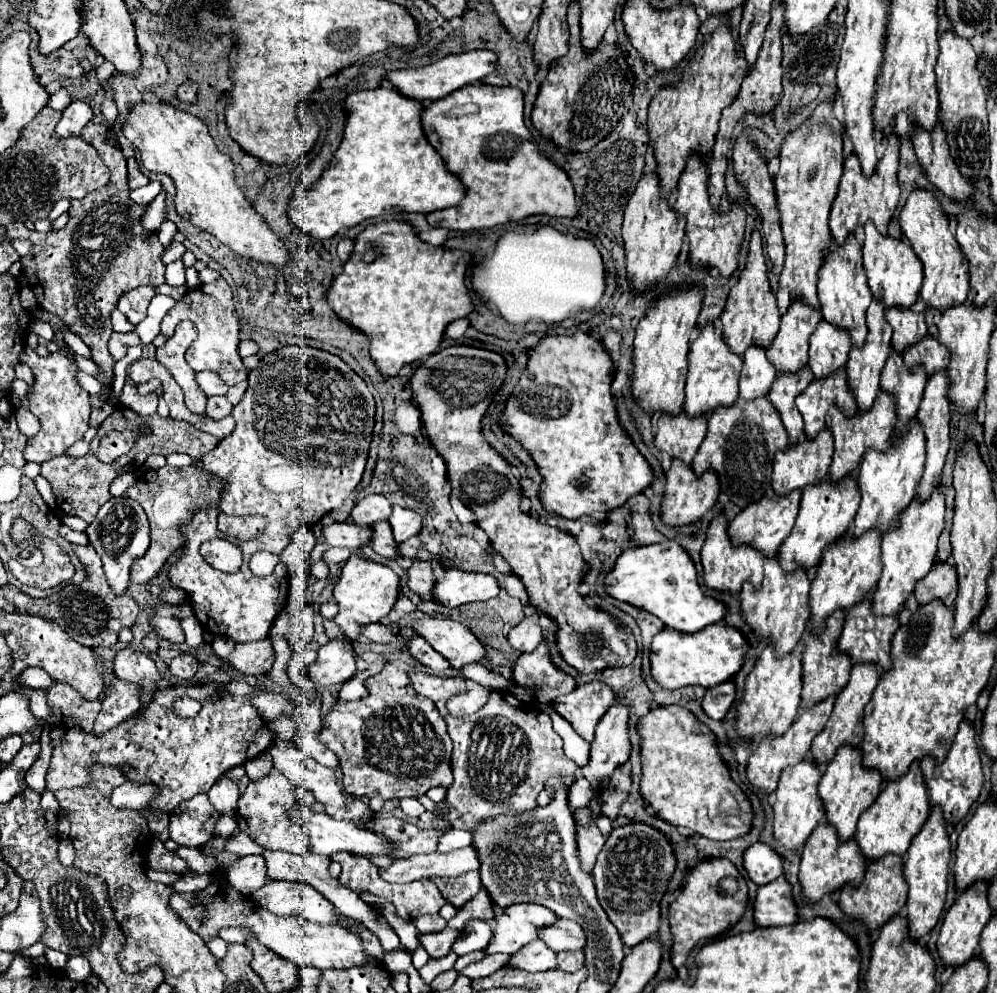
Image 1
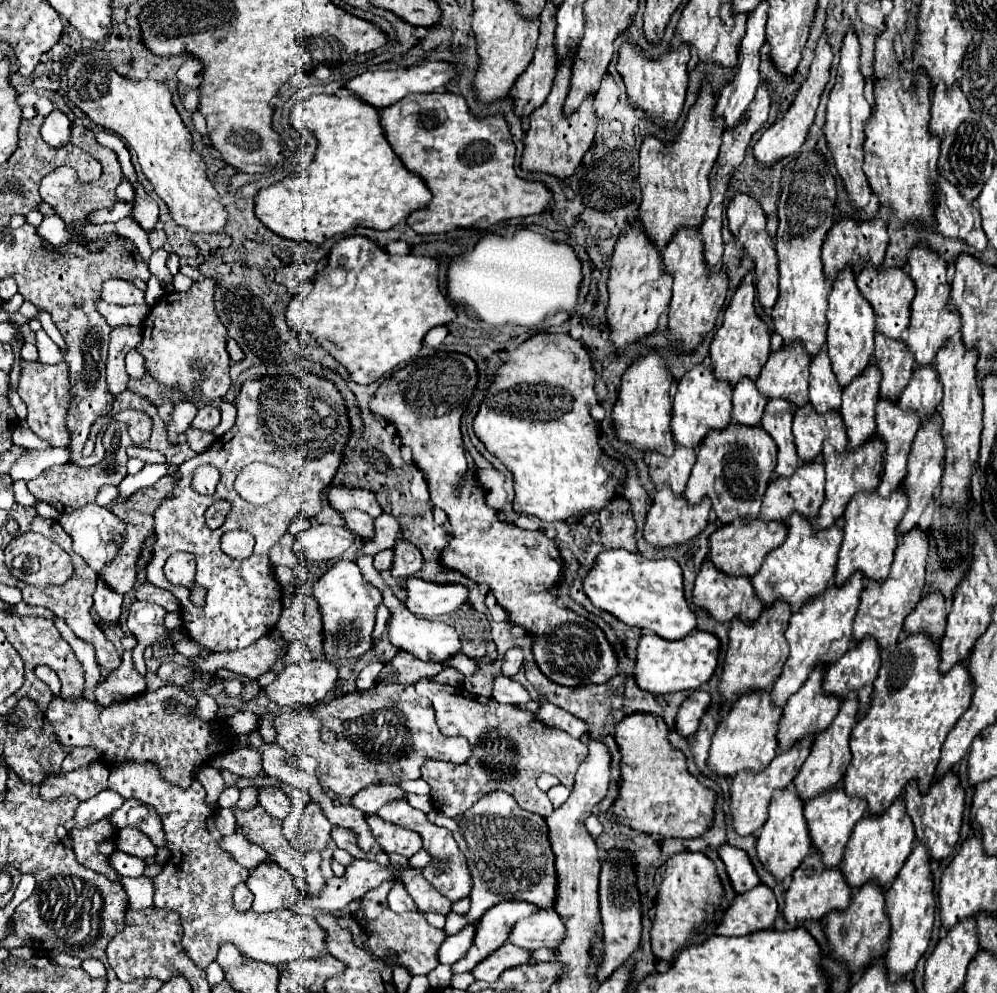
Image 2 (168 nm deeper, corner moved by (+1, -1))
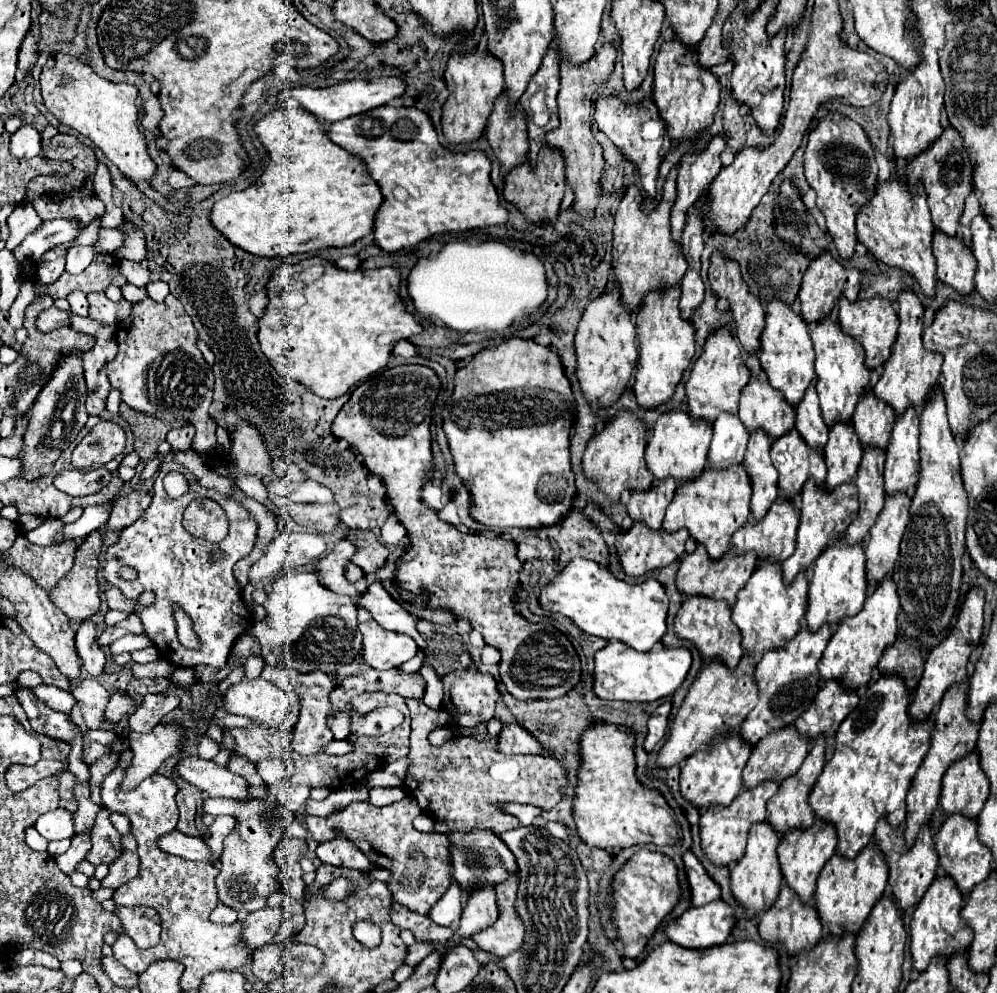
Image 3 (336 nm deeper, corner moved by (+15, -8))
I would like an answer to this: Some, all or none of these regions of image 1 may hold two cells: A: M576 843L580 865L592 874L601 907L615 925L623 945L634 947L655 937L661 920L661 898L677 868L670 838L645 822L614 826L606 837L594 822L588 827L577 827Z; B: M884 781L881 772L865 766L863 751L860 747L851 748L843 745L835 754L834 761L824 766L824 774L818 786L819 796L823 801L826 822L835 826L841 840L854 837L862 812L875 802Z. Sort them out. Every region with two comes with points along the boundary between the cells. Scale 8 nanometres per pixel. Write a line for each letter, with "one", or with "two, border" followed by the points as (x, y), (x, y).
A: two, border (606, 837), (597, 855), (590, 872)
B: one

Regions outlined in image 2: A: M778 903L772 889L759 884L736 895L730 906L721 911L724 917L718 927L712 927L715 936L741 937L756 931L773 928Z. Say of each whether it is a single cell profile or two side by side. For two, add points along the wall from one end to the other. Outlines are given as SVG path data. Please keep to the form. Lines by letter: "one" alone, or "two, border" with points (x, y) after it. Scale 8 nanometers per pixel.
A: one

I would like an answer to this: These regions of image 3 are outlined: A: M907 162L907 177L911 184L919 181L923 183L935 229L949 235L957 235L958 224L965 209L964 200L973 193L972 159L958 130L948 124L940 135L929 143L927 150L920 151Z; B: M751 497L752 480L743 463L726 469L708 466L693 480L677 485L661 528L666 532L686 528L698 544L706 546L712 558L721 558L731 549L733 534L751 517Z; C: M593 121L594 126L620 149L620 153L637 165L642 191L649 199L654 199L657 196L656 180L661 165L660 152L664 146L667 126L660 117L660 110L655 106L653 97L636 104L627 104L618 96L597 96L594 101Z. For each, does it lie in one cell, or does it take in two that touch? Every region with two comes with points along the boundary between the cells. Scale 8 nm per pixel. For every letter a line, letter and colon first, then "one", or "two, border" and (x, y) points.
A: one
B: one
C: one

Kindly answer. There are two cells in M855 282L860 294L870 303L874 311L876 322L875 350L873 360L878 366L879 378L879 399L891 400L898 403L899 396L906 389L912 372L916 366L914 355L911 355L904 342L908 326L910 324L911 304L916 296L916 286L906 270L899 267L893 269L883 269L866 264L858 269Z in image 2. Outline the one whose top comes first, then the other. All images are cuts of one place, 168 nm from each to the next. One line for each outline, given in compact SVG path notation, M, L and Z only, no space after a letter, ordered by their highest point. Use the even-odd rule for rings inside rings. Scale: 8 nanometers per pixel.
M866 264L865 267L858 269L855 282L860 294L872 306L877 333L894 340L904 339L910 324L911 304L916 296L916 286L906 270L899 267L883 269Z
M875 333L875 366L878 366L879 399L898 403L916 366L904 339L894 340L882 333Z

